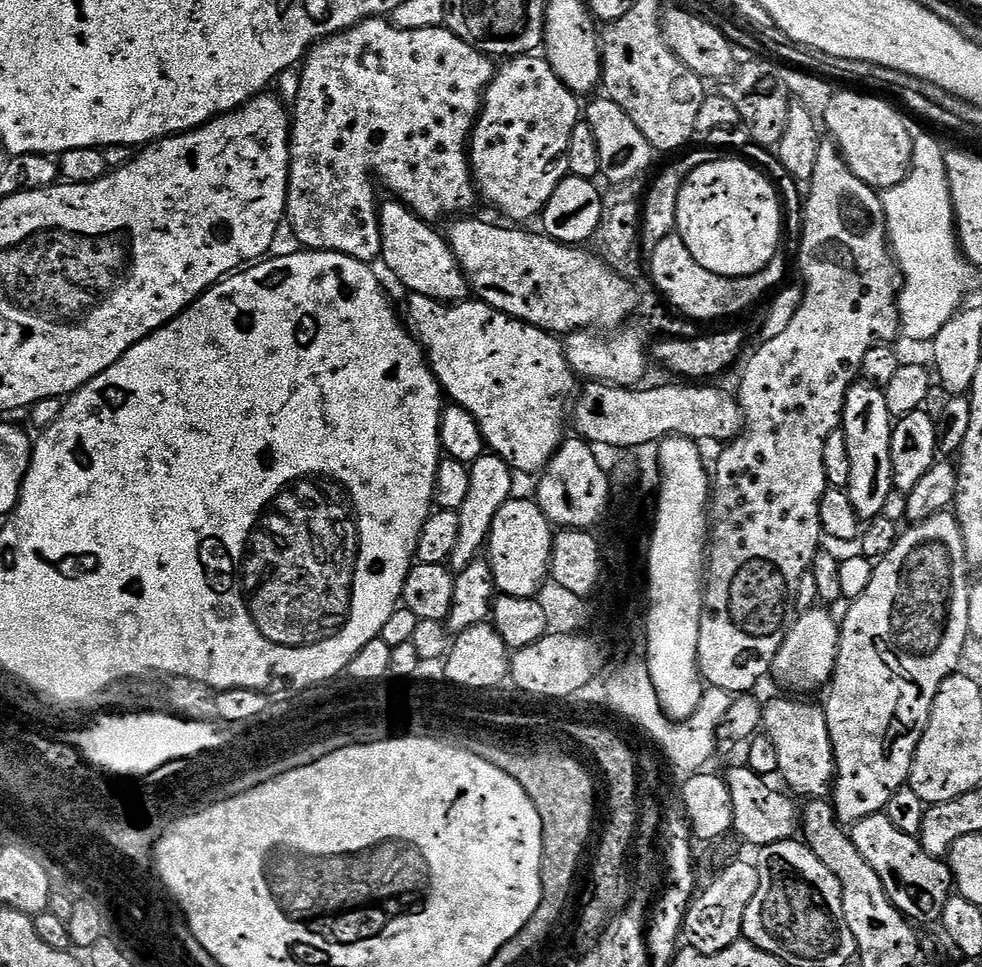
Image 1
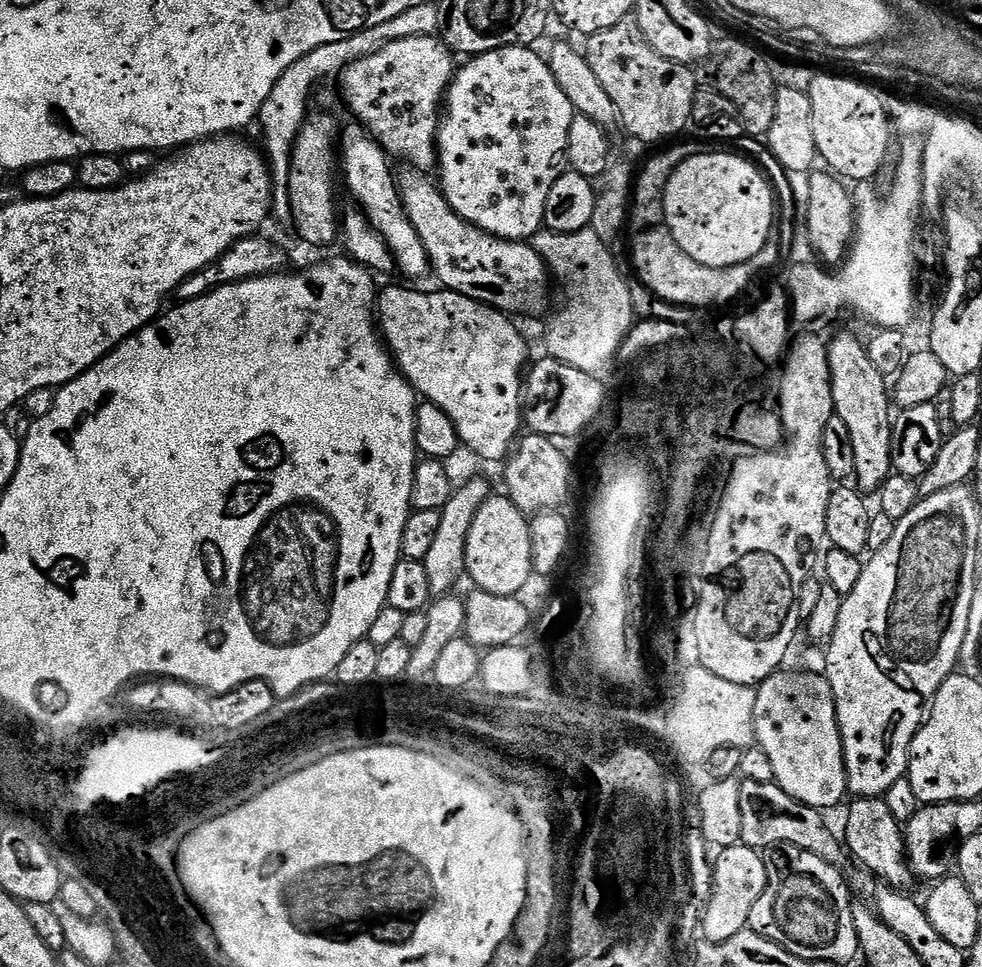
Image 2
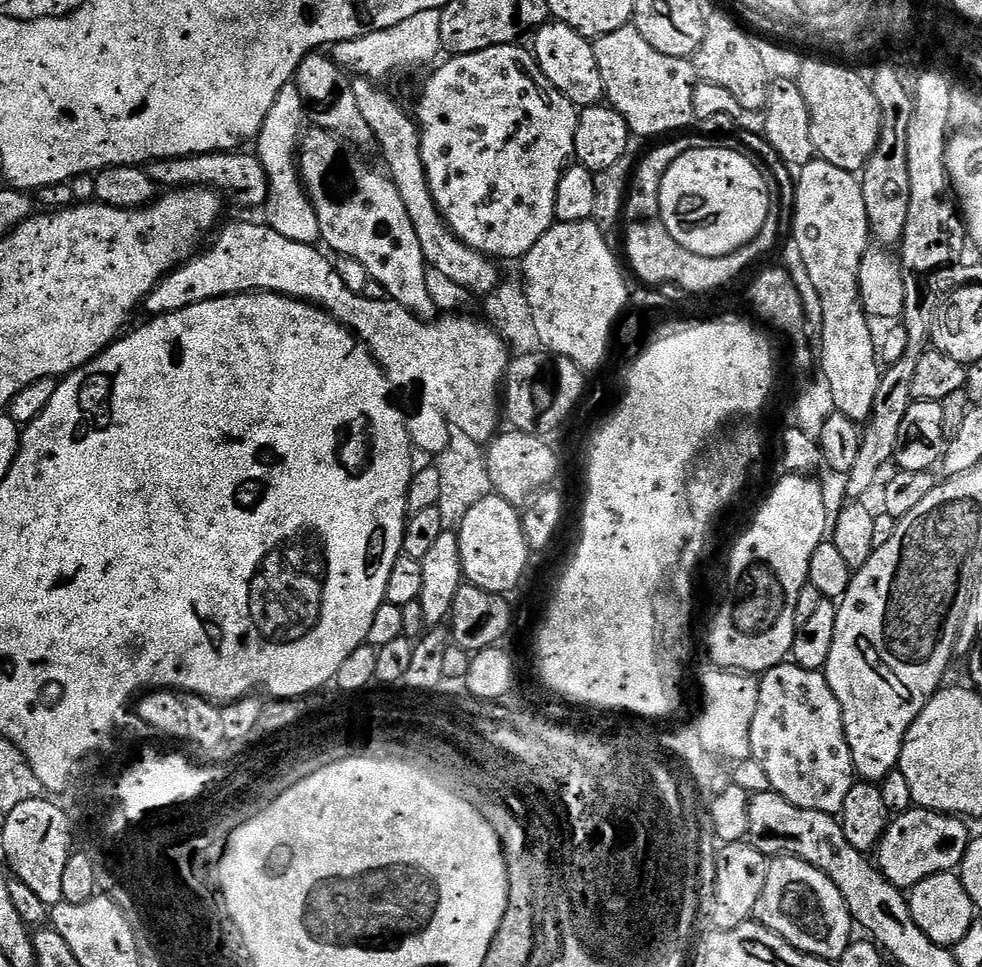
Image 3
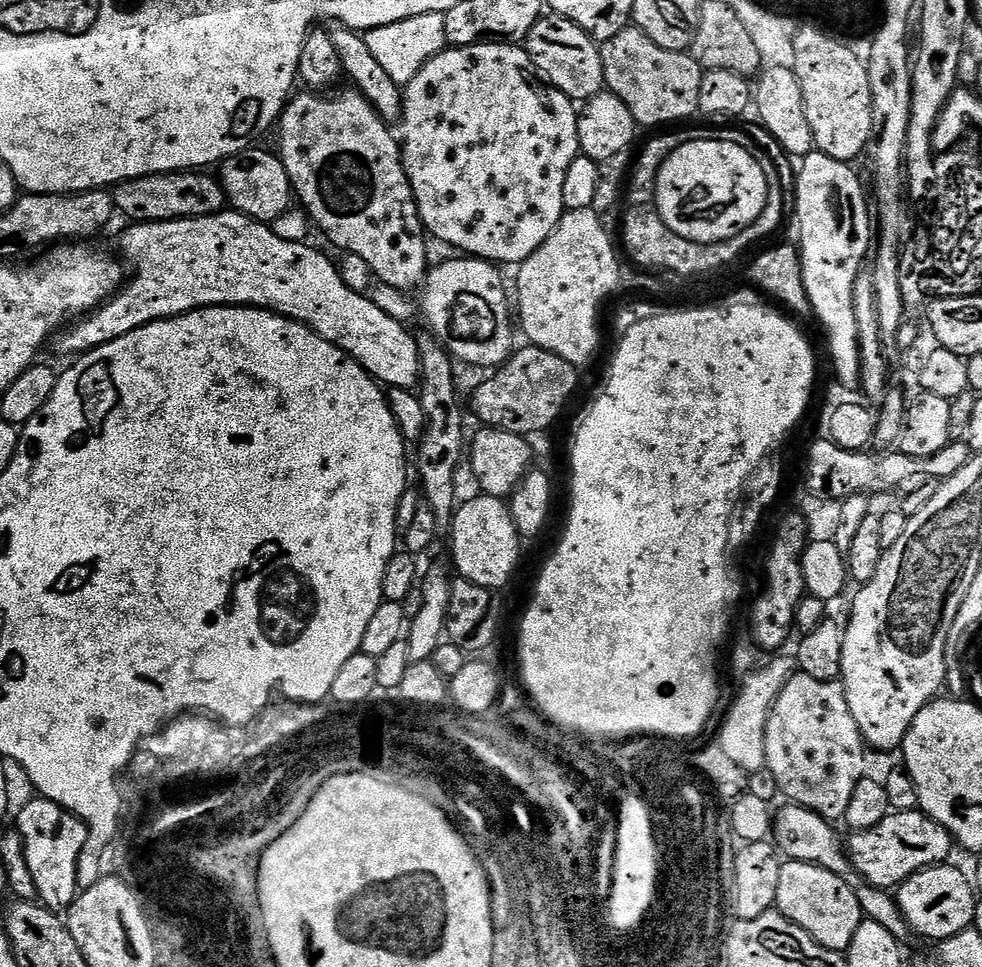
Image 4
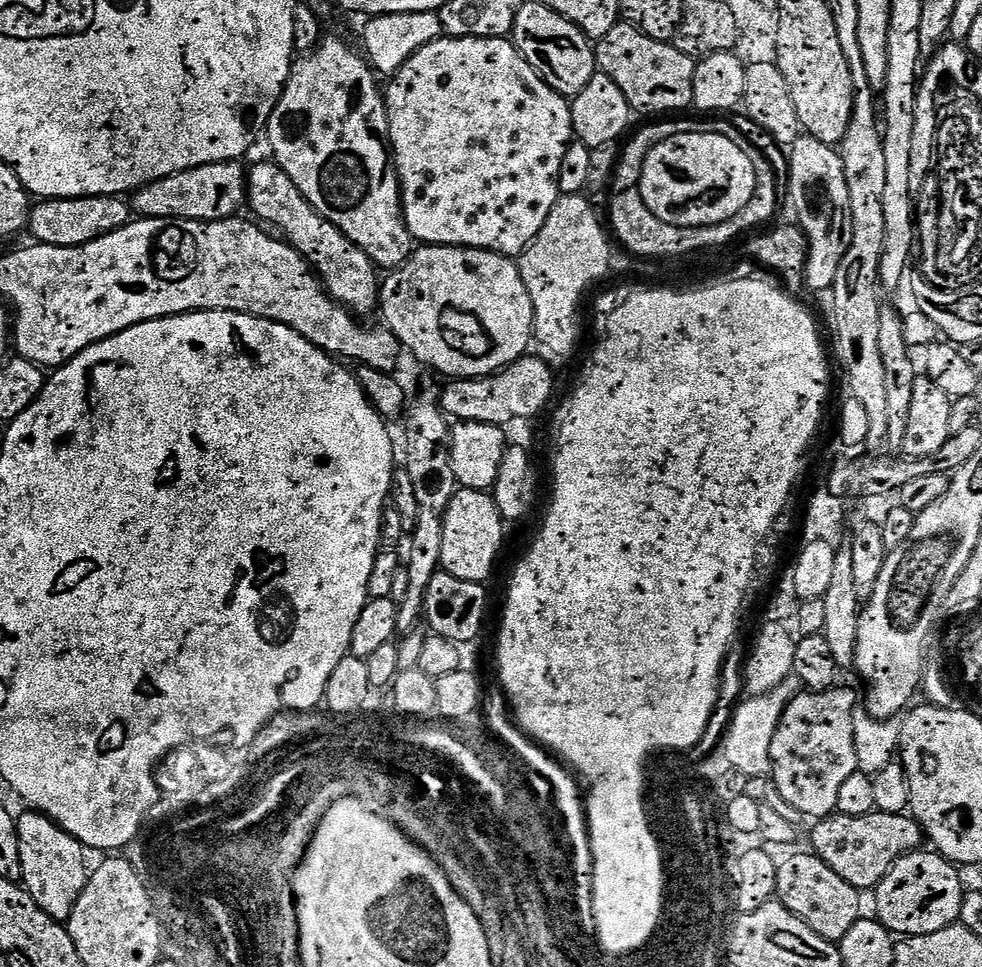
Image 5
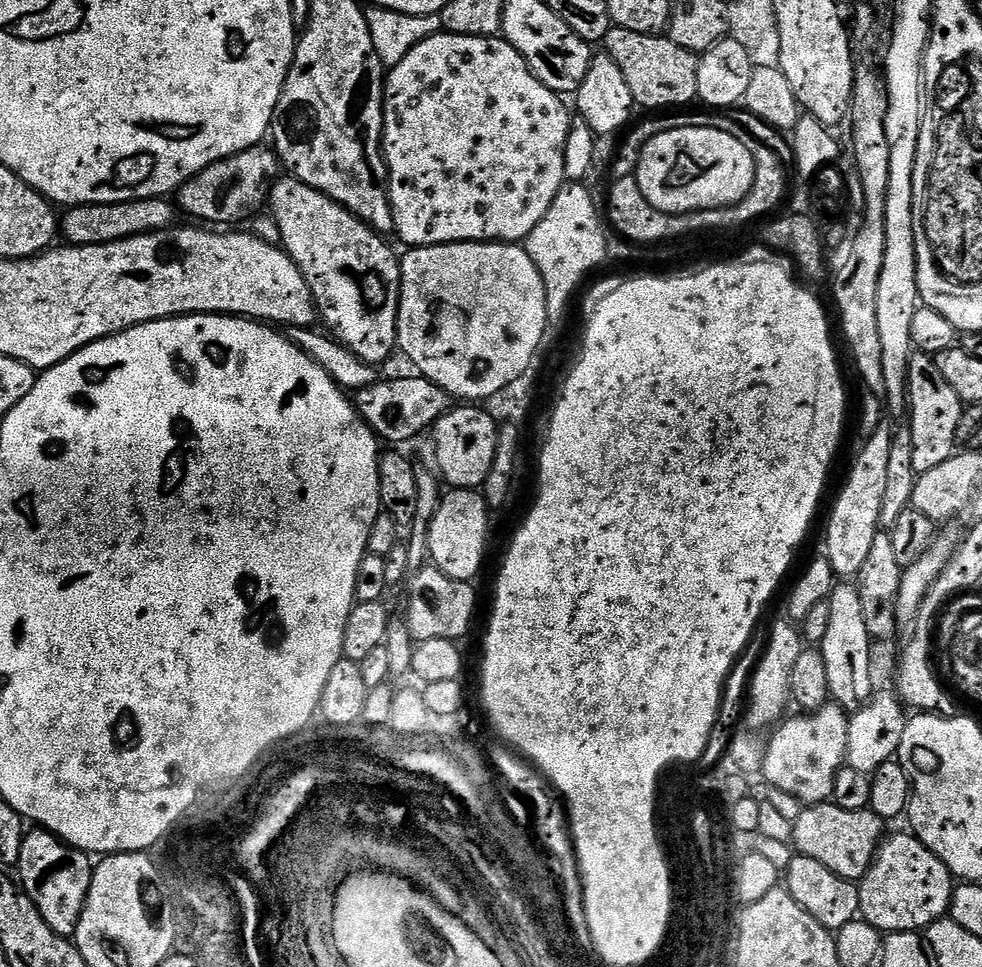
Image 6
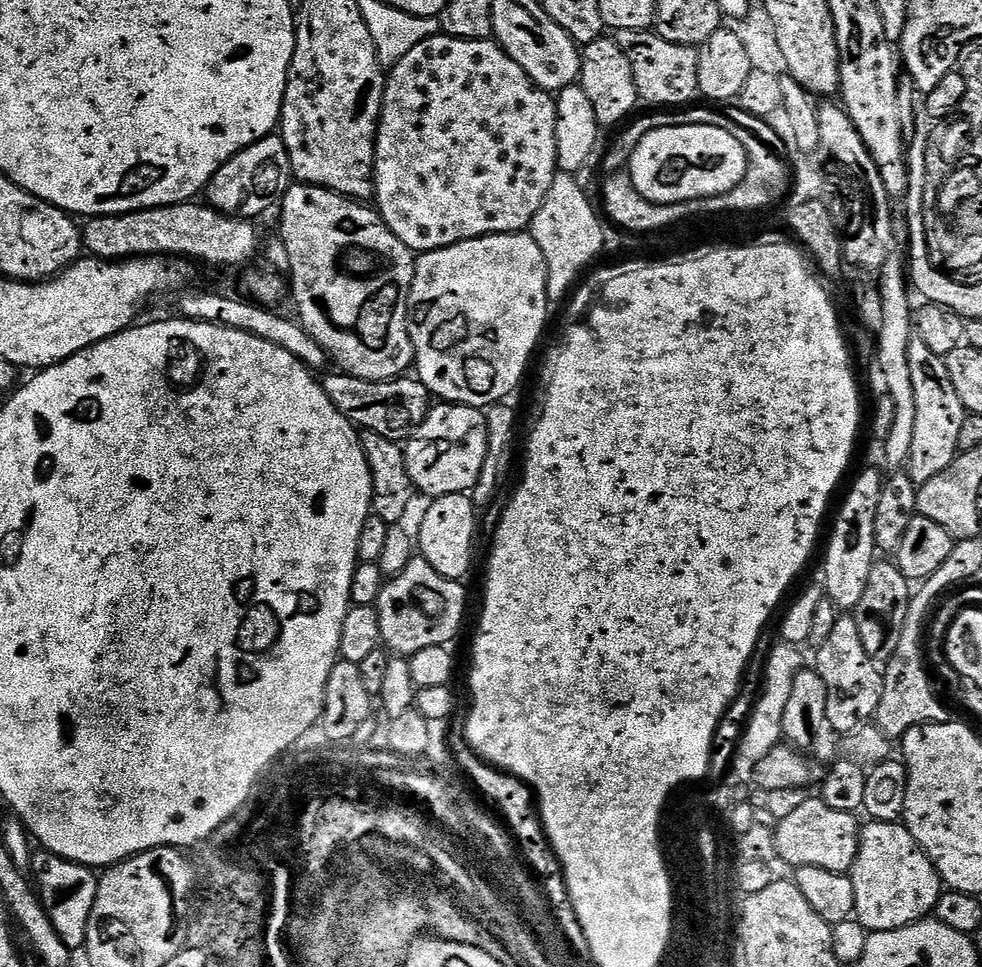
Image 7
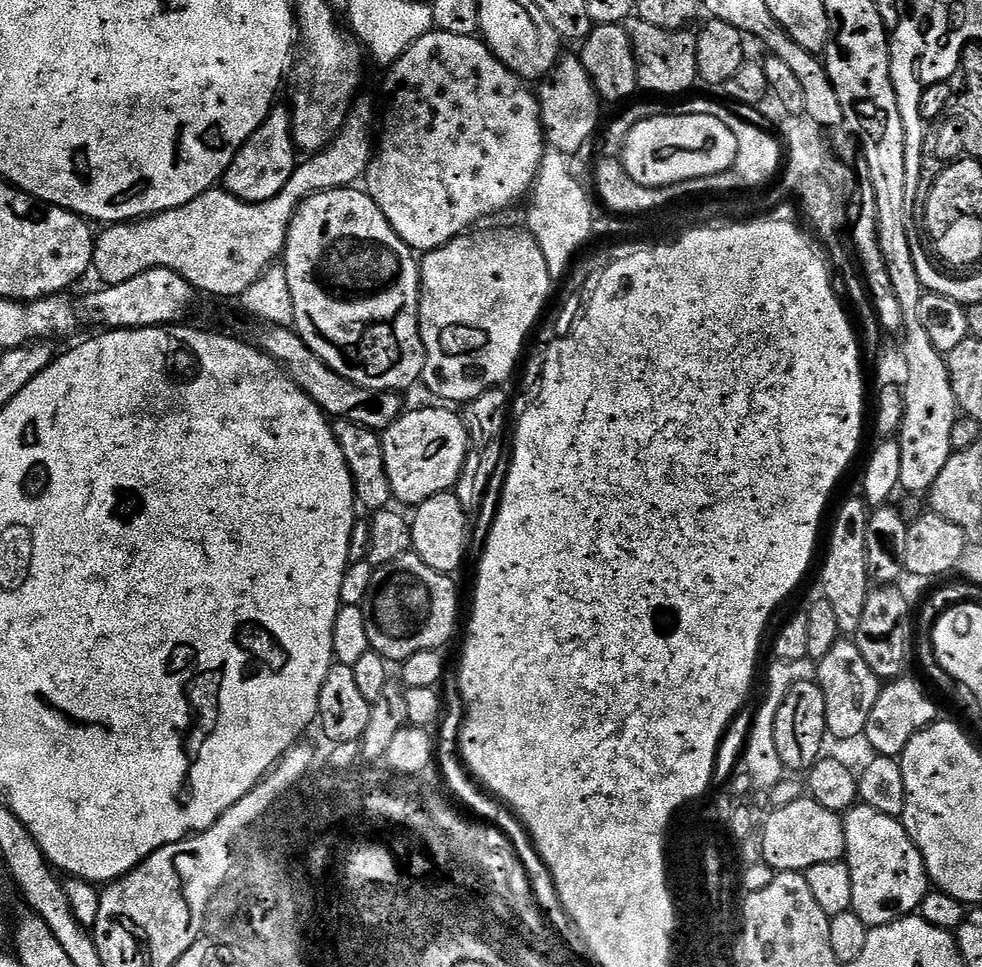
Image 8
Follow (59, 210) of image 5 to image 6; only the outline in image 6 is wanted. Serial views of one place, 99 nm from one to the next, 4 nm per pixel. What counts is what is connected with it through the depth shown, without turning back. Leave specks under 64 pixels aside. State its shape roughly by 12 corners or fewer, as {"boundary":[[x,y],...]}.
{"boundary":[[167,199],[78,204],[69,245],[109,244],[177,223]]}

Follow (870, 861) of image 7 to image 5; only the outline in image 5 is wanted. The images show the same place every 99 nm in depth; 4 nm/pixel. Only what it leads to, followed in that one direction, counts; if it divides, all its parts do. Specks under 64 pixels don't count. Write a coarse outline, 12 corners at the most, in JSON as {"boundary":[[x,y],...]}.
{"boundary":[[935,850],[898,858],[874,889],[900,938],[960,919],[961,869]]}

